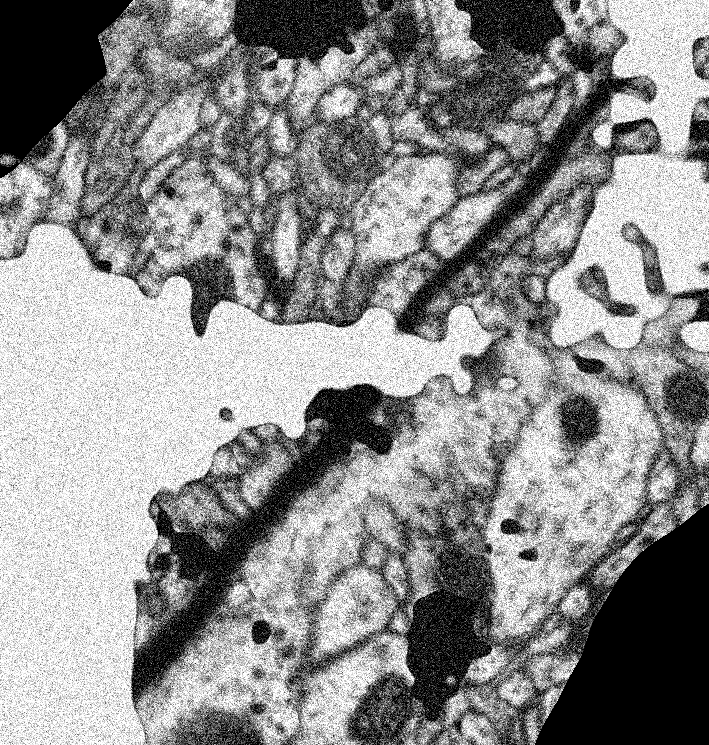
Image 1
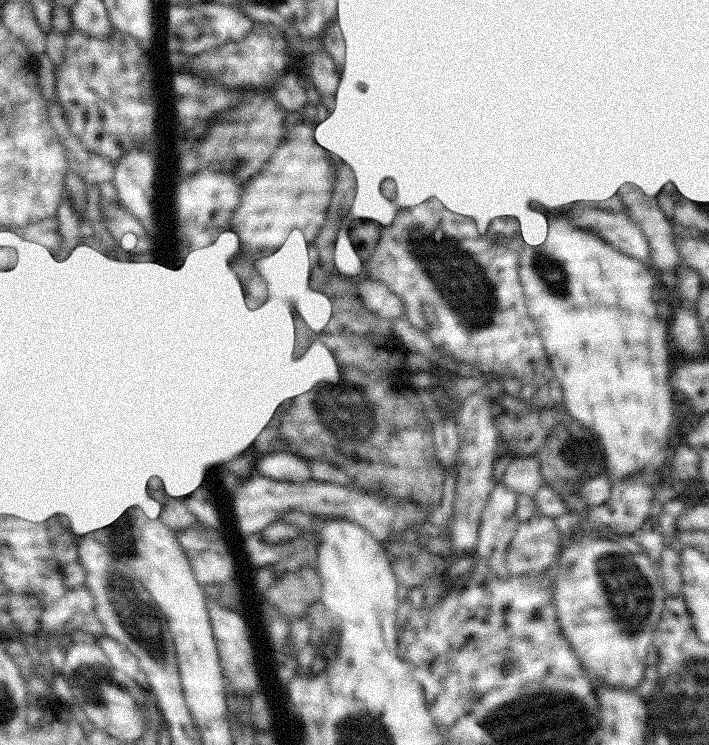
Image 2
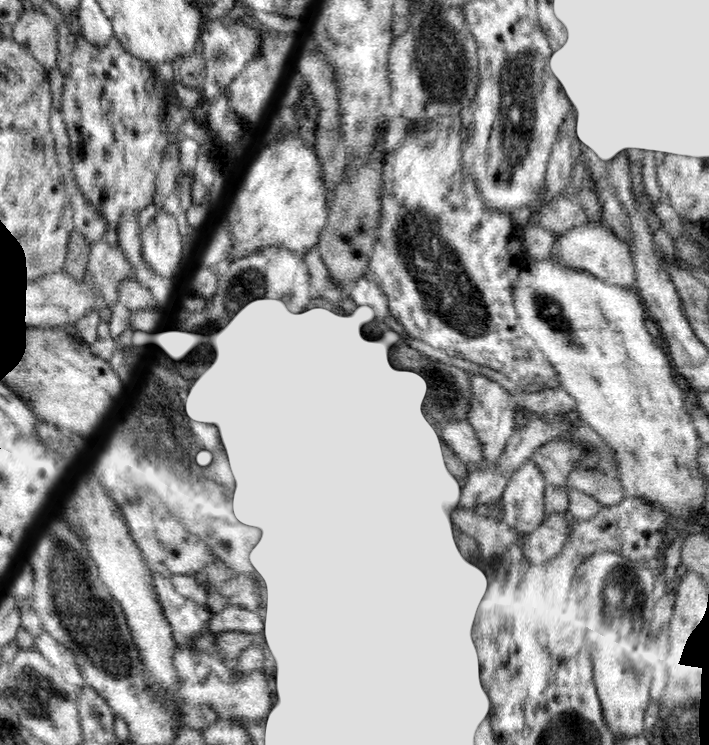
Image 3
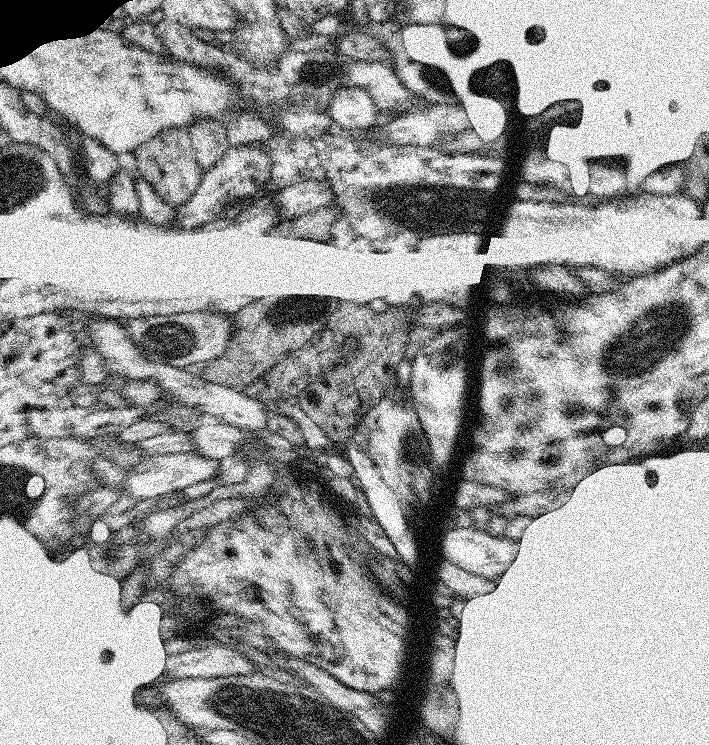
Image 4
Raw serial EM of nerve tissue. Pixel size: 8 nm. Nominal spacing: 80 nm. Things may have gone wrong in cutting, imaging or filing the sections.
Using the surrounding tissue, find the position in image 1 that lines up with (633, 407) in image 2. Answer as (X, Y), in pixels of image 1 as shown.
(524, 600)

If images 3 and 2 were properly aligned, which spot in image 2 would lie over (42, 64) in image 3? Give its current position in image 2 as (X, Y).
(28, 45)

